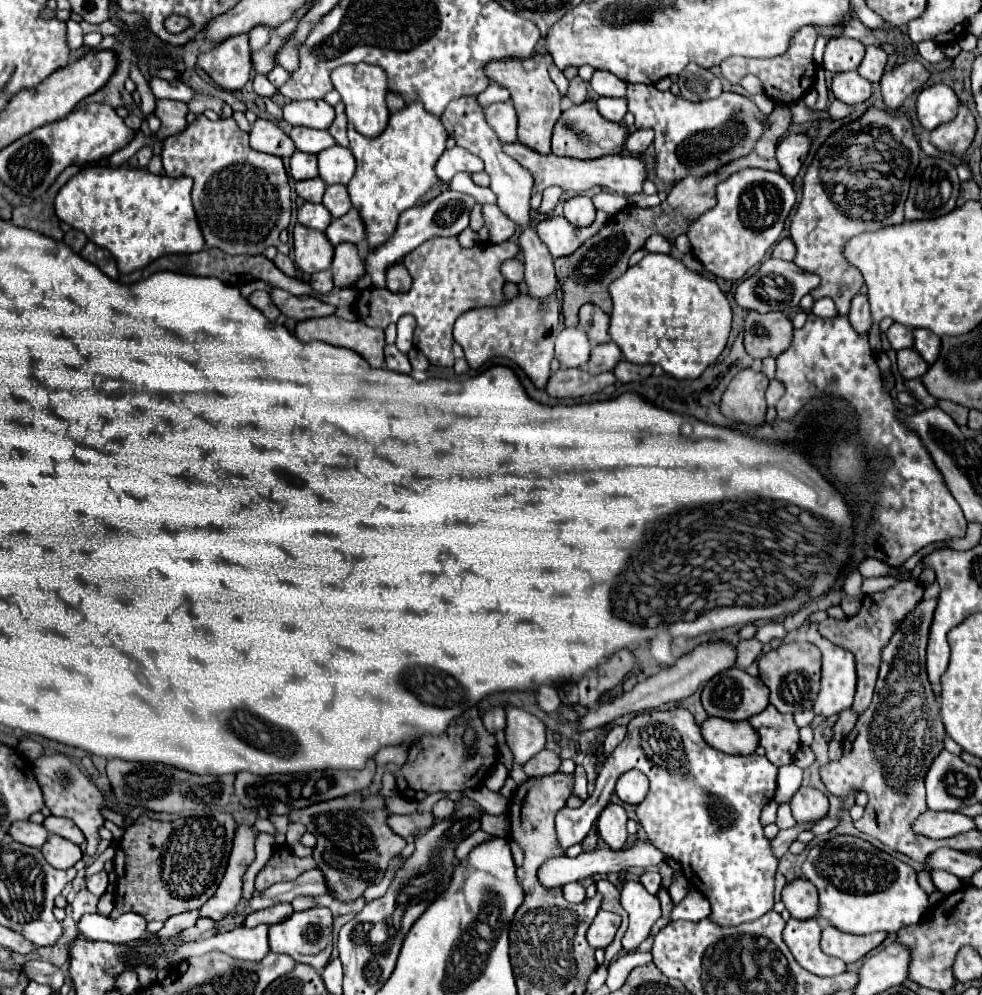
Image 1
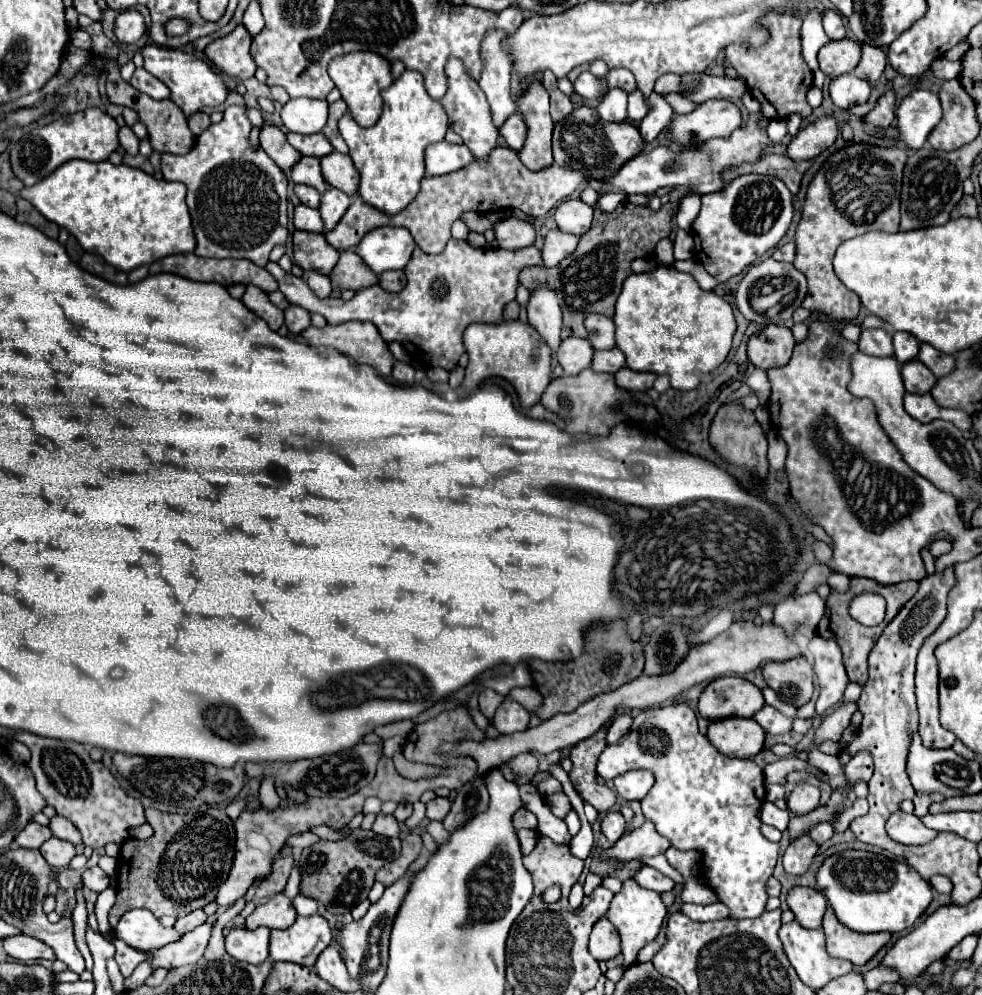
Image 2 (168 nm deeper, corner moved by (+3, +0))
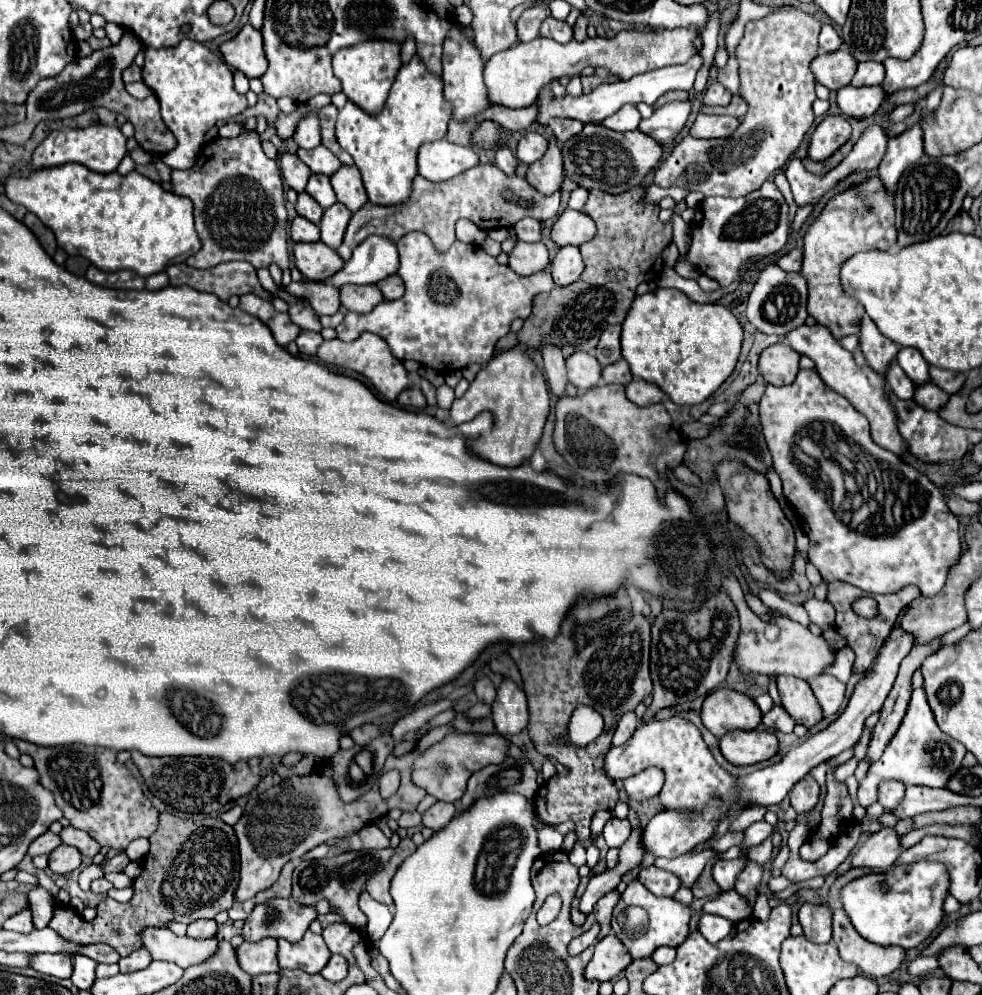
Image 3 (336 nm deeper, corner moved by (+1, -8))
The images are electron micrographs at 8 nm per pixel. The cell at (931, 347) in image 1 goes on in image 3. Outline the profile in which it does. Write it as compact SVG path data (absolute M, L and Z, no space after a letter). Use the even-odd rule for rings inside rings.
M929 366L929 376L931 376L931 382L937 384L947 394L957 392L965 384L965 374L961 374L961 372L949 372L949 370Z

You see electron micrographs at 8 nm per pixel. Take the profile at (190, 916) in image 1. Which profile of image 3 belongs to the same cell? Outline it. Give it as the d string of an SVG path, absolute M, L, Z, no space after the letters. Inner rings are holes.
M195 920L187 928L187 936L191 938L213 938L217 934L215 920Z

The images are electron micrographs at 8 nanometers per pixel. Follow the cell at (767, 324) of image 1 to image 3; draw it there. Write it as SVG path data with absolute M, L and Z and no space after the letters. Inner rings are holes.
M783 342L773 344L761 352L757 366L769 384L791 384L799 372L799 354Z

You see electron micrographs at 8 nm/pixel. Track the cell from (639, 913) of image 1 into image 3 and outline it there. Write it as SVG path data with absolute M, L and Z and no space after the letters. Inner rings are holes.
M631 880L625 888L625 892L621 894L615 910L613 910L613 918L611 918L611 928L613 934L625 944L625 948L629 950L633 960L641 960L643 956L651 956L655 948L659 946L679 946L685 938L687 938L687 930L689 930L689 918L691 918L691 910L685 904L679 904L673 898L659 898L655 894L651 894L639 880ZM629 906L639 906L647 912L649 916L649 924L645 928L643 934L635 934L633 926L627 924L625 920L625 910Z

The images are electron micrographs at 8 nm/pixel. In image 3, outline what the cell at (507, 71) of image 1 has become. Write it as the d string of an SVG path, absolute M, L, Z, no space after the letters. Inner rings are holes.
M551 136L547 140L547 152L545 158L533 162L527 170L527 182L537 188L541 194L553 194L555 190L561 188L563 182L563 158L561 158L561 148L557 144L557 138Z

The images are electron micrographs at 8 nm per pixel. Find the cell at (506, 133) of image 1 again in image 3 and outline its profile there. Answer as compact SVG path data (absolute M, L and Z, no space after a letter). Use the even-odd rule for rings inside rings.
M527 132L523 134L523 138L519 140L517 144L517 150L515 150L515 156L525 162L525 164L533 164L535 160L539 160L543 154L545 154L545 144L547 140L537 134L537 132Z

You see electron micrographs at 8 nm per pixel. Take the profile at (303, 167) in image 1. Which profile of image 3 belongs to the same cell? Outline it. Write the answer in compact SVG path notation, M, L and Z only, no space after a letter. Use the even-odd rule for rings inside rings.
M311 174L305 192L307 192L311 198L315 198L323 208L329 208L329 206L333 206L333 204L337 202L337 200L335 200L335 192L333 192L331 182L329 182L329 176Z

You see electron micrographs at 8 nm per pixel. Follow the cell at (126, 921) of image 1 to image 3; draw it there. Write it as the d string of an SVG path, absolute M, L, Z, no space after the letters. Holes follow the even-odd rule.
M145 928L141 930L141 942L153 960L175 962L181 968L189 968L193 964L207 960L217 948L217 938L181 938L175 936L169 928Z

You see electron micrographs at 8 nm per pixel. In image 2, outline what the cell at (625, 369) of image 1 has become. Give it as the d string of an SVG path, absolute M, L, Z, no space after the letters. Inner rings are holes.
M621 368L617 374L615 374L615 380L619 384L619 388L623 390L631 390L631 392L645 392L653 386L657 374L653 372L637 372L637 370L631 370L631 368Z

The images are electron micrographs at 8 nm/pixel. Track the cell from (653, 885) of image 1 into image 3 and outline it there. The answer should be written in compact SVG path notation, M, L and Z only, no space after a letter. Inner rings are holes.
M655 866L643 868L637 878L655 896L667 896L667 898L671 898L679 890L679 886L681 886L681 882L679 882L679 878L675 874L659 870Z

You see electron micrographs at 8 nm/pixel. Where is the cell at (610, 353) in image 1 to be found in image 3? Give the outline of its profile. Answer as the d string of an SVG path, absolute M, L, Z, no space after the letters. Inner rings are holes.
M625 360L613 362L613 364L605 366L601 372L601 382L605 382L605 384L623 384L625 386L625 384L629 384L629 380L633 380L633 374Z

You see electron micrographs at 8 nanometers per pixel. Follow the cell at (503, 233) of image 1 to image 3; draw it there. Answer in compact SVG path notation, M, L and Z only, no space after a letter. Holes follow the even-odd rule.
M517 240L515 248L509 254L509 266L521 276L535 274L543 270L547 264L549 264L549 254L543 242Z

